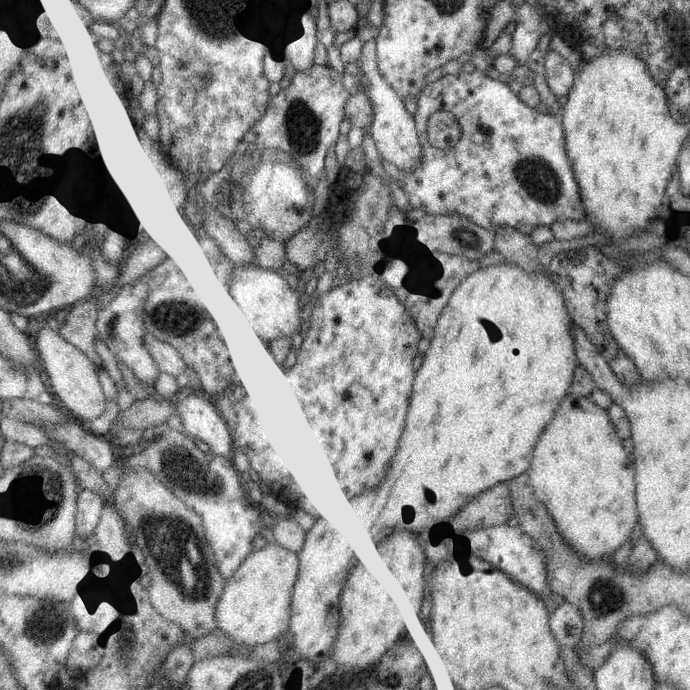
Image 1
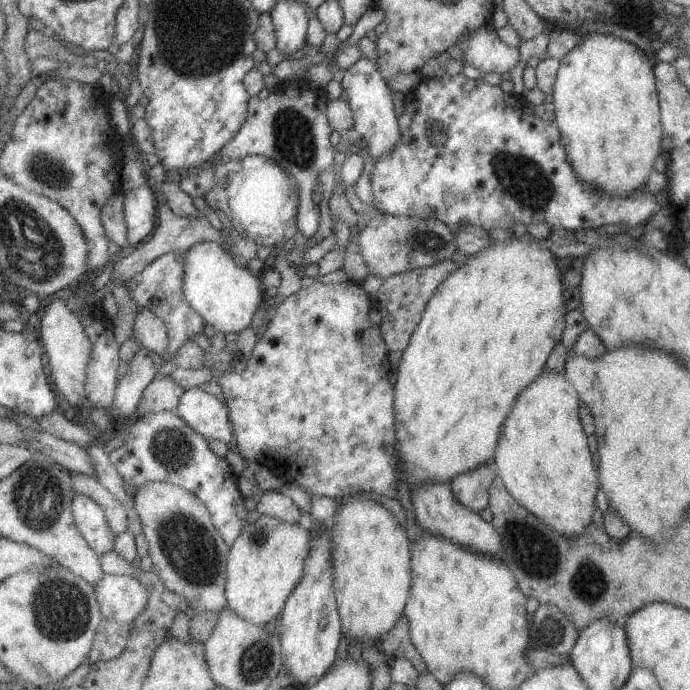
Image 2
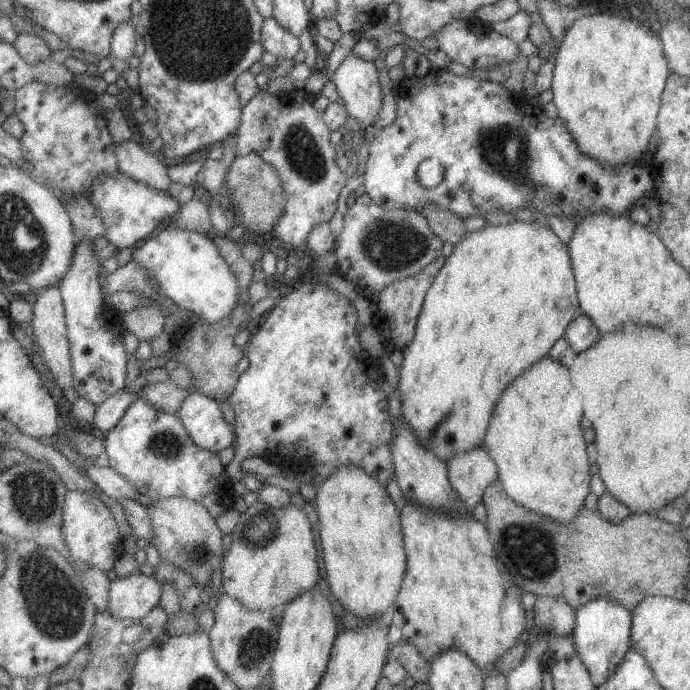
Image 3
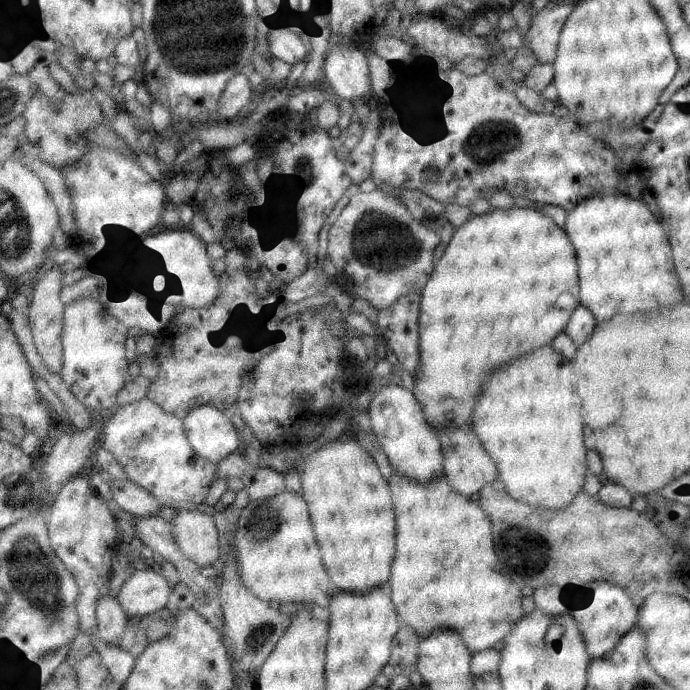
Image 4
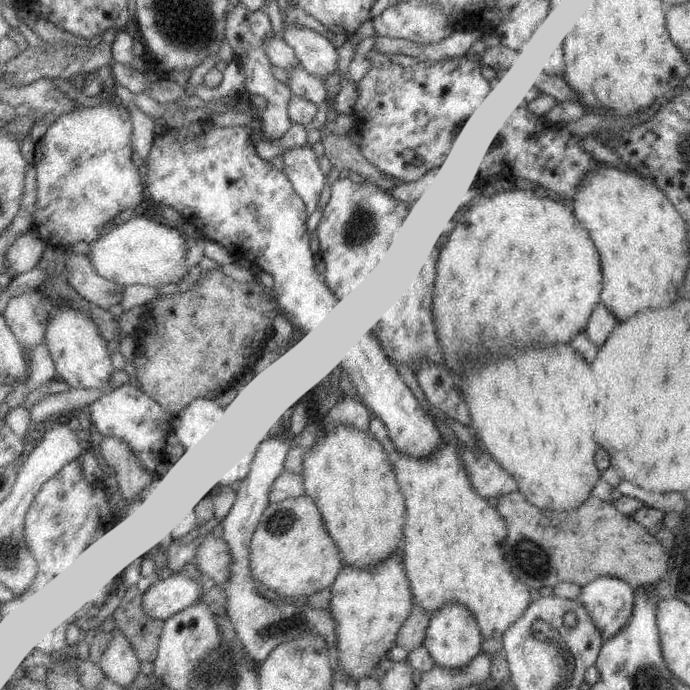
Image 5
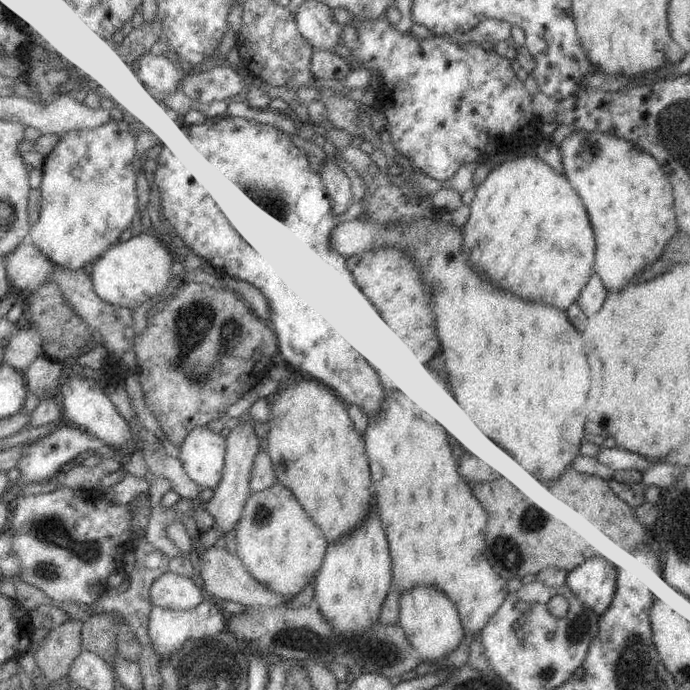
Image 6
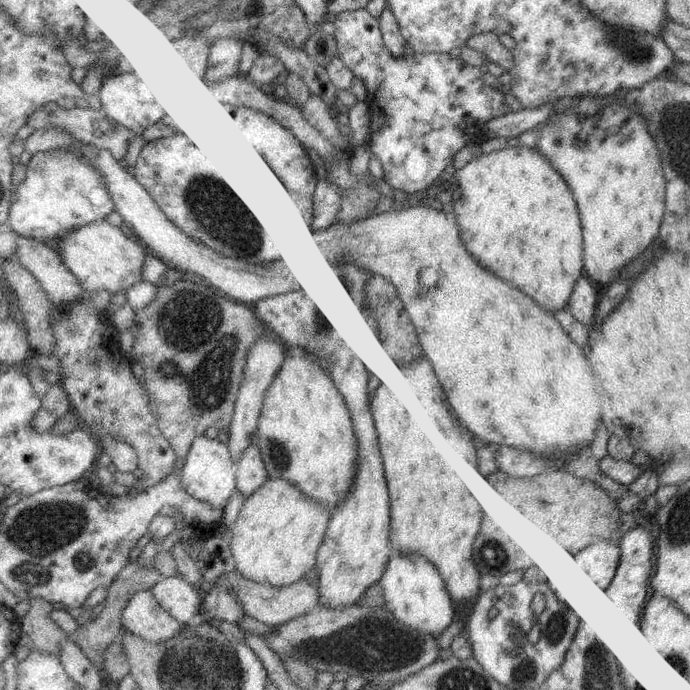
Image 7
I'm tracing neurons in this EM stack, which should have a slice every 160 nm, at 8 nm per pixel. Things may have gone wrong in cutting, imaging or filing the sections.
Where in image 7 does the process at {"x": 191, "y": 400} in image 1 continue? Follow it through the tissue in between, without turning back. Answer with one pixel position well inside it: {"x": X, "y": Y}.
{"x": 208, "y": 476}

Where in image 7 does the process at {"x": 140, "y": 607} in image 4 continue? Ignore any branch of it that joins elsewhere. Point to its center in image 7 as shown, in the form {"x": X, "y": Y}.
{"x": 181, "y": 601}

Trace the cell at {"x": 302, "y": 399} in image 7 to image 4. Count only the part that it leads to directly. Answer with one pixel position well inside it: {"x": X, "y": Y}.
{"x": 350, "y": 505}

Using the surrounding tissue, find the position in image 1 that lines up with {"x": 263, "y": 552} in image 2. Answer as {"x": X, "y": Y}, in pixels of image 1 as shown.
{"x": 259, "y": 568}

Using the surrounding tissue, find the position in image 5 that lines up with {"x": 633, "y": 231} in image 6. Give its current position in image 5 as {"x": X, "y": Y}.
{"x": 640, "y": 248}

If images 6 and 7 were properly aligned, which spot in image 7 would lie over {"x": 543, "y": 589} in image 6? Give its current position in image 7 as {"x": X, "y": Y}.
{"x": 523, "y": 597}

